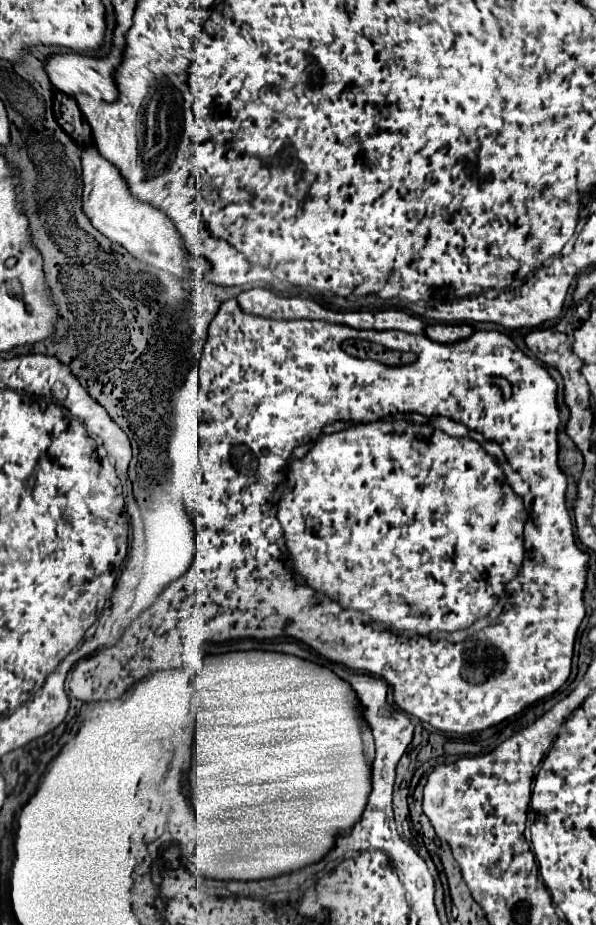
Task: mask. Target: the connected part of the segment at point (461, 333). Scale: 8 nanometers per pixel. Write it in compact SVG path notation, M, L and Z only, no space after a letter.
M430 325L426 337L436 343L458 343L462 339L468 339L474 333L474 327L464 325Z

